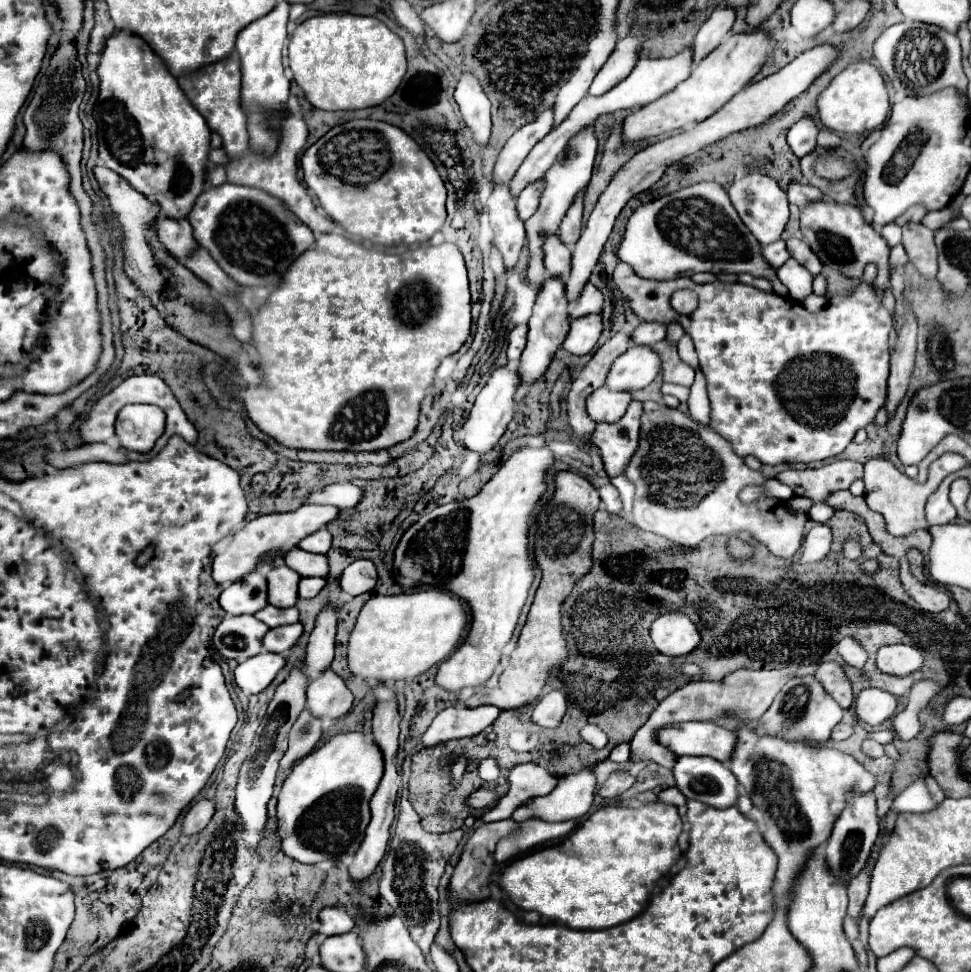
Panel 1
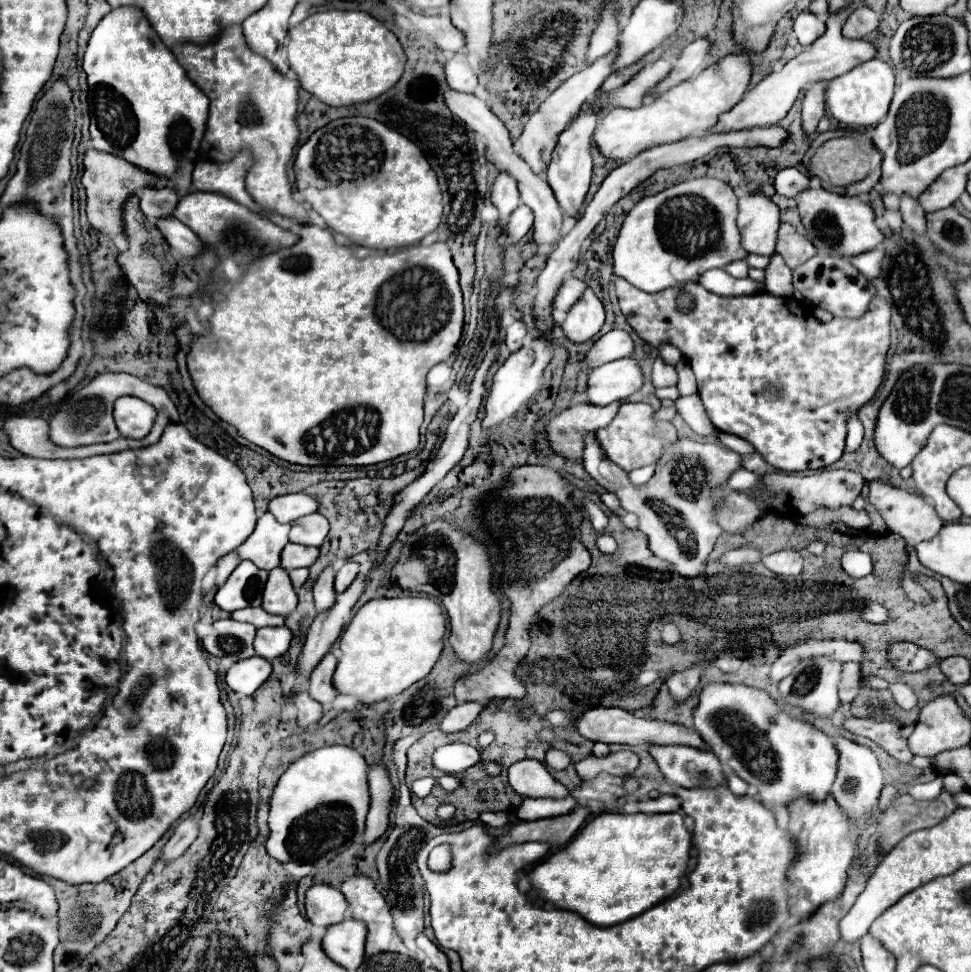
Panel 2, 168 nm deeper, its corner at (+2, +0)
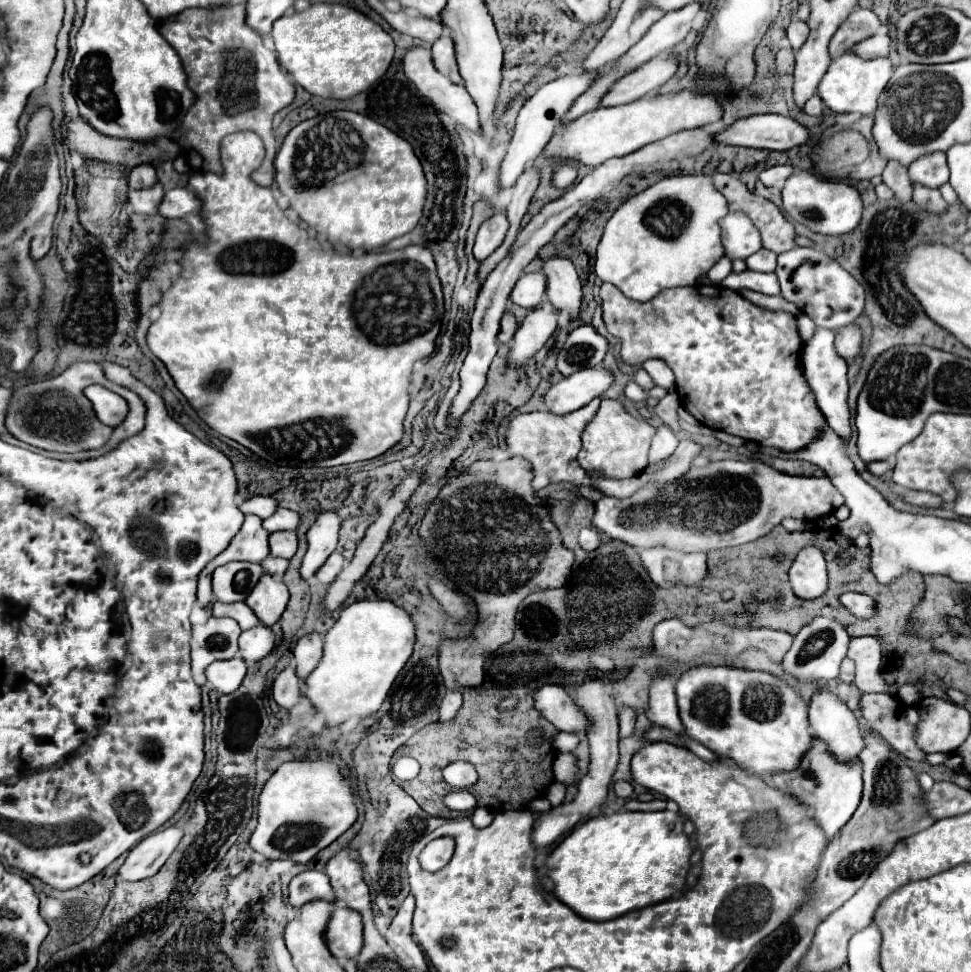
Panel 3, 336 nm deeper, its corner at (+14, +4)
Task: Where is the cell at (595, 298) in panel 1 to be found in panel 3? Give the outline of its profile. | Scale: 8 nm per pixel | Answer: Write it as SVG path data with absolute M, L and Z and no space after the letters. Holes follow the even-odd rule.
M542 272L522 274L518 284L514 286L510 300L522 308L538 308L544 302L546 294L546 276Z

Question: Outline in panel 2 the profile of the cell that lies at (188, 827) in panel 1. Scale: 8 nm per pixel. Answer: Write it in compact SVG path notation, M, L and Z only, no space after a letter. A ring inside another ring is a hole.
M184 818L178 822L178 826L174 828L170 840L164 844L162 848L162 854L160 854L160 860L162 862L172 862L176 858L180 858L188 848L190 844L198 838L198 826L192 818Z

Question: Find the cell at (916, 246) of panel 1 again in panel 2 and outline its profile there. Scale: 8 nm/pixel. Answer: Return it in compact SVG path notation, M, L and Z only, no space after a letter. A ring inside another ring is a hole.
M902 196L900 210L902 210L902 218L904 218L904 222L906 222L914 232L922 232L922 234L926 234L926 214L924 214L924 210L922 210L918 198Z

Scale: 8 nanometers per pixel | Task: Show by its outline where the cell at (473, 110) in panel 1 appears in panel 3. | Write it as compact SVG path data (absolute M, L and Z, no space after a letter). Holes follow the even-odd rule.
M442 36L440 40L436 40L432 44L432 60L434 60L434 66L438 68L438 72L448 76L456 84L462 84L462 78L458 74L458 66L456 66L454 44L452 44L450 36Z

